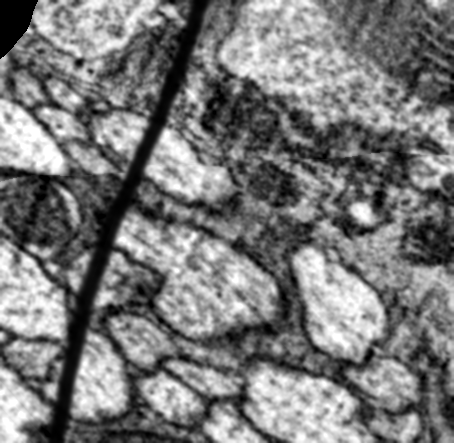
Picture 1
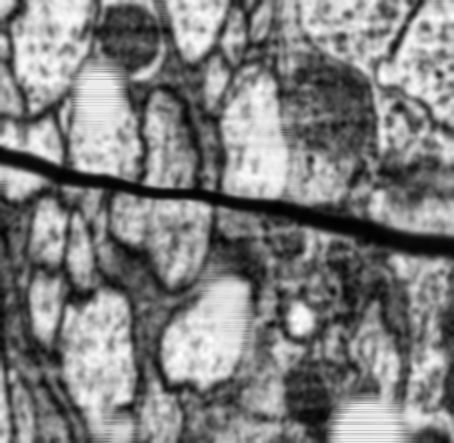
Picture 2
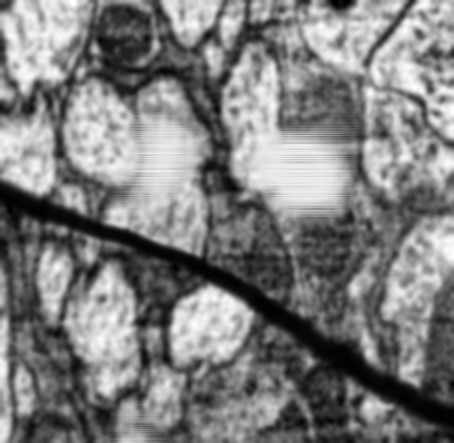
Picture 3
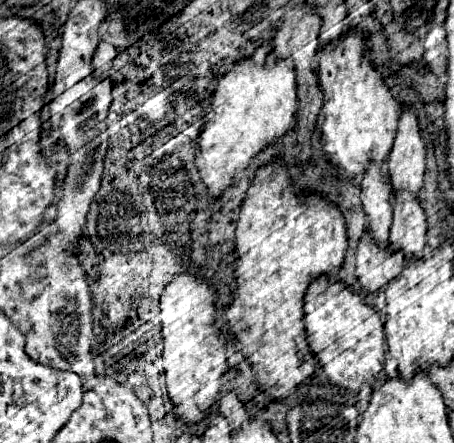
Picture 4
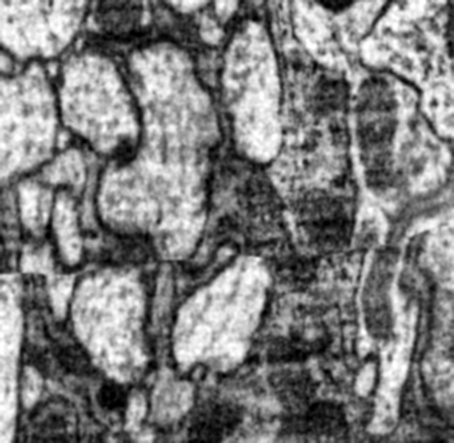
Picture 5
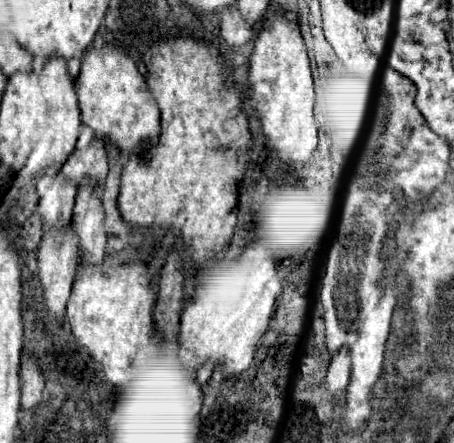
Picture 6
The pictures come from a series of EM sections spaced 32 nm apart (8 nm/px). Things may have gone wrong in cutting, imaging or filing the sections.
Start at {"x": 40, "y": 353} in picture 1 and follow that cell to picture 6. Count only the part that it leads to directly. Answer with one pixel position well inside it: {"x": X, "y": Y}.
{"x": 9, "y": 54}

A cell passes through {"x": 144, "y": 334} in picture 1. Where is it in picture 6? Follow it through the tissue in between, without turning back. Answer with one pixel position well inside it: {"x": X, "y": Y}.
{"x": 86, "y": 162}

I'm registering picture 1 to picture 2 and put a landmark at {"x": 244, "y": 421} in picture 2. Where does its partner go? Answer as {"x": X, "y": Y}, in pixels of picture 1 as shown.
{"x": 425, "y": 309}

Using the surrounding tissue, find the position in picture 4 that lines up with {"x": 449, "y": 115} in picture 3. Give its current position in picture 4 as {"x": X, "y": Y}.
{"x": 0, "y": 341}

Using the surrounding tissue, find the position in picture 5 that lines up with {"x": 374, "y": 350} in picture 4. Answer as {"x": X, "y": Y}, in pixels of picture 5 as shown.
{"x": 68, "y": 94}

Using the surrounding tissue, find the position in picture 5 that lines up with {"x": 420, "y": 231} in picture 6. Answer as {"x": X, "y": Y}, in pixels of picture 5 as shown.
{"x": 448, "y": 234}

